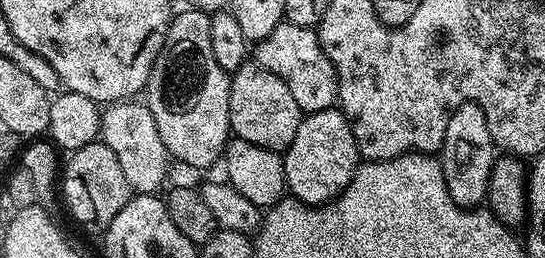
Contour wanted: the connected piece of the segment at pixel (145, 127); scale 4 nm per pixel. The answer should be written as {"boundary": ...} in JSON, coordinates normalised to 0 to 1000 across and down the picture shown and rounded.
{"boundary":[[[209,395],[194,411],[183,450],[183,535],[215,605],[242,744],[281,756],[292,740],[290,729],[306,678],[314,605],[295,550],[279,438],[272,430],[268,403],[251,395]]]}

